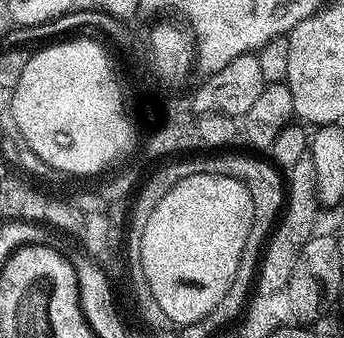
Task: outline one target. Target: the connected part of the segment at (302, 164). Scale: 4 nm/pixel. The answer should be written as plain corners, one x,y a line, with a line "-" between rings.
307,154
296,162
285,173
286,203
284,211
277,221
274,233
270,236
270,245
264,248
264,255
260,260
260,267
256,273
256,288
261,295
267,297
277,292
284,292
288,286
288,280
292,278
292,268
296,266
296,258
300,258
300,250
315,235
314,223
318,220
318,187
316,186
316,165

